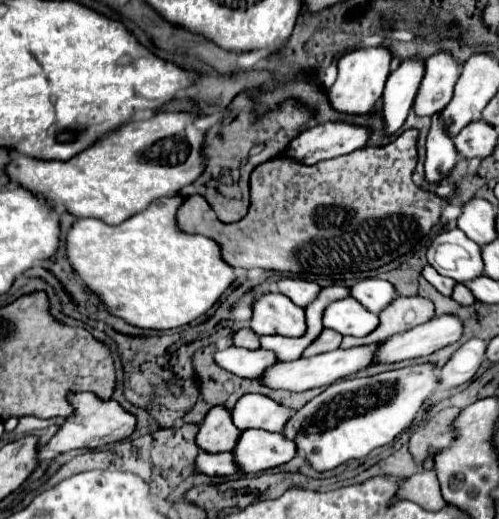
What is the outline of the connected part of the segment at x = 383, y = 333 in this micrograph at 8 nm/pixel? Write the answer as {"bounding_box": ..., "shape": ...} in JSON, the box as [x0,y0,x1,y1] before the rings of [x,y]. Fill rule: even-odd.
{"bounding_box":[341,295,435,347],"shape":[[[413,295],[413,297],[397,297],[393,303],[389,303],[389,307],[385,307],[379,313],[379,327],[375,331],[371,331],[365,337],[343,337],[341,347],[353,347],[353,345],[367,345],[367,343],[381,343],[385,339],[389,339],[391,335],[397,333],[405,333],[409,329],[413,329],[415,325],[421,325],[425,321],[429,321],[435,313],[435,307],[431,303],[431,299]]]}

